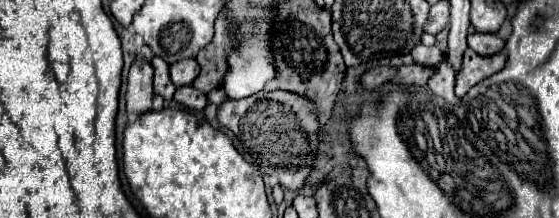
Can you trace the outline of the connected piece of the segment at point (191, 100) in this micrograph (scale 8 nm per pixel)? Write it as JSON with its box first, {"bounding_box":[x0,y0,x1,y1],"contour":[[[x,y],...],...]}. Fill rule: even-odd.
{"bounding_box":[174,85,208,111],"contour":[[[192,85],[188,87],[178,87],[176,93],[174,93],[174,101],[186,109],[192,109],[192,111],[204,111],[208,99],[206,99],[206,93],[194,89]]]}

